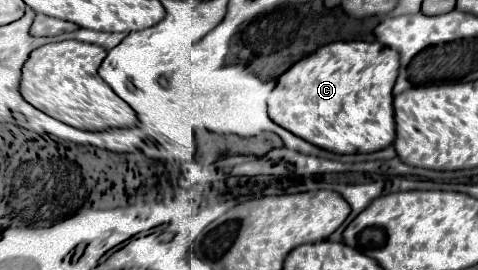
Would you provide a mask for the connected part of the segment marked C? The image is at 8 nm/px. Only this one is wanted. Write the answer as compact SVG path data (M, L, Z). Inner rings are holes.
M337 41L319 47L315 53L303 57L289 67L279 79L267 99L269 117L283 129L303 137L305 141L333 151L333 153L367 153L389 147L395 139L393 121L393 85L399 69L399 53L379 43Z

